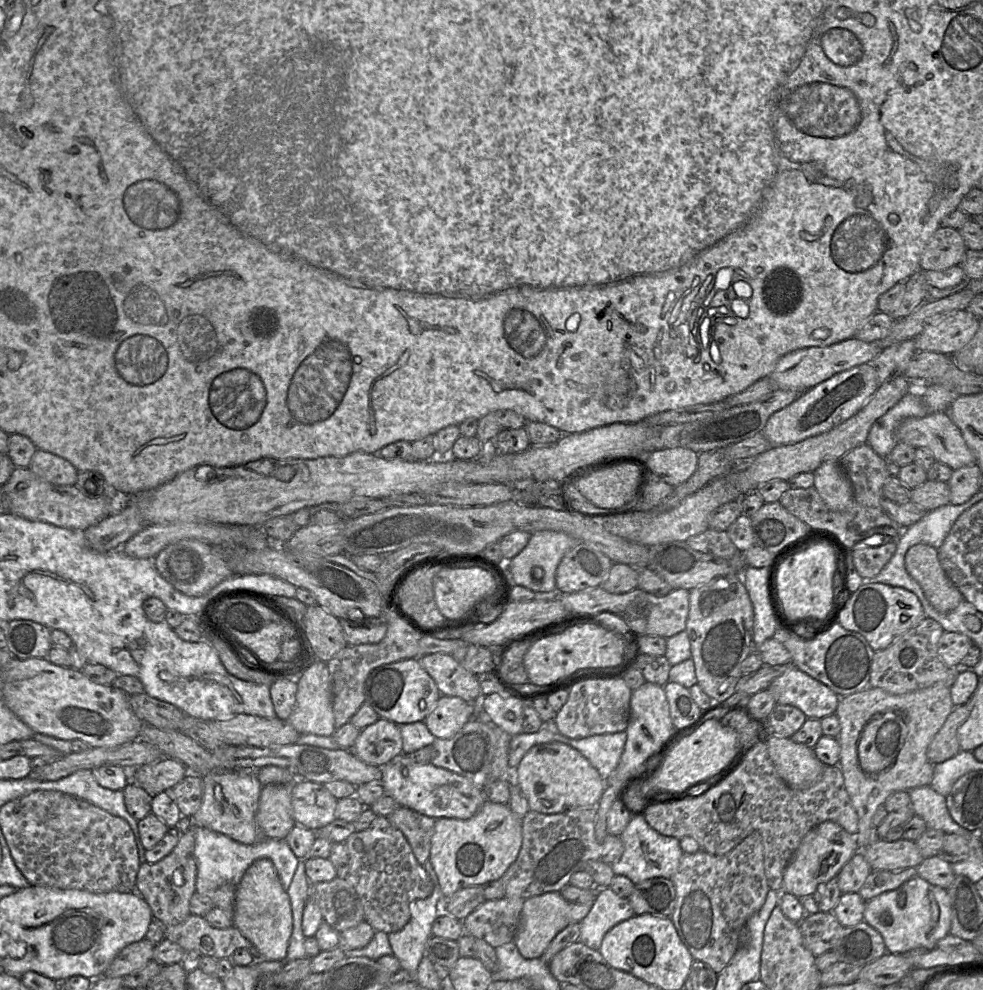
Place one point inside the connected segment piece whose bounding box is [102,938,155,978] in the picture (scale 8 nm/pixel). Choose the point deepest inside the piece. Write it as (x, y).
(133, 957)

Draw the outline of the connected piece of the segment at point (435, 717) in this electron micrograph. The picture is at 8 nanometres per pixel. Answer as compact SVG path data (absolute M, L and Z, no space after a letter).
M441 695L423 722L435 738L449 739L474 716L474 703L455 696Z

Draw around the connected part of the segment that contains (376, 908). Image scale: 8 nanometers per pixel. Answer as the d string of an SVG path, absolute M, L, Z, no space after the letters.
M377 816L371 825L360 832L354 832L345 841L348 850L350 867L344 878L356 890L364 909L364 921L375 931L386 934L400 931L410 920L410 903L428 898L434 884L424 867L420 865L403 833L392 826L385 816Z

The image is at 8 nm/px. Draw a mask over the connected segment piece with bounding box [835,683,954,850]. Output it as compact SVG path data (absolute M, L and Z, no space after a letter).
M943 683L909 692L903 695L893 695L883 689L868 687L863 691L838 696L838 706L835 712L840 724L837 741L840 745L839 767L844 778L844 786L858 816L858 831L856 841L860 849L864 849L875 838L875 828L872 817L879 806L884 806L887 798L898 791L909 791L913 788L929 786L934 764L929 762L926 751L954 709L950 688Z

